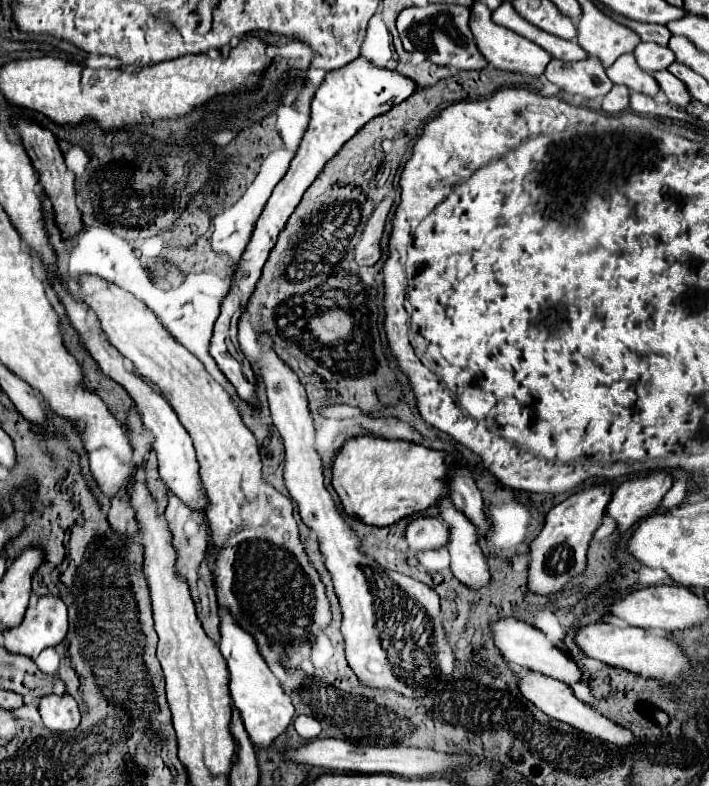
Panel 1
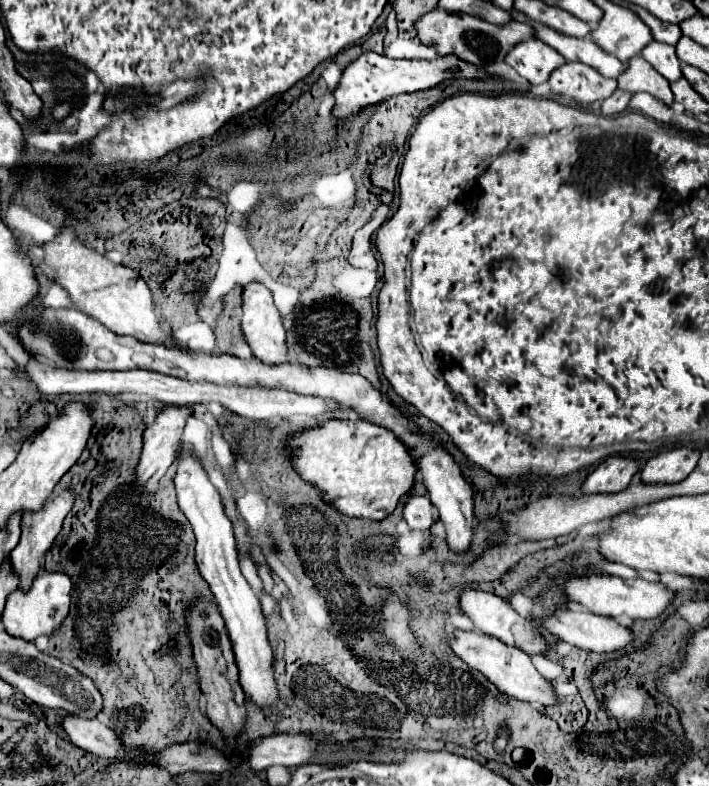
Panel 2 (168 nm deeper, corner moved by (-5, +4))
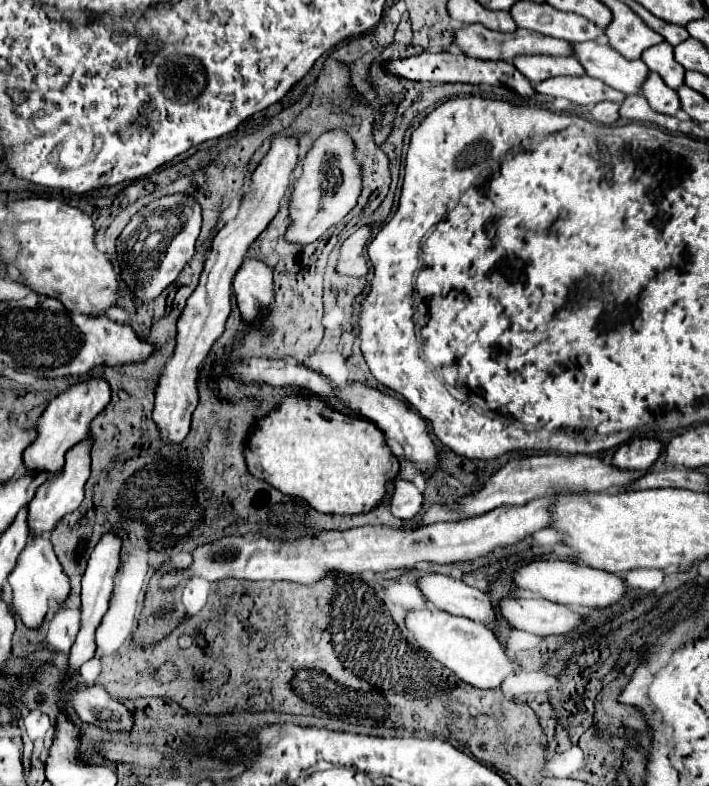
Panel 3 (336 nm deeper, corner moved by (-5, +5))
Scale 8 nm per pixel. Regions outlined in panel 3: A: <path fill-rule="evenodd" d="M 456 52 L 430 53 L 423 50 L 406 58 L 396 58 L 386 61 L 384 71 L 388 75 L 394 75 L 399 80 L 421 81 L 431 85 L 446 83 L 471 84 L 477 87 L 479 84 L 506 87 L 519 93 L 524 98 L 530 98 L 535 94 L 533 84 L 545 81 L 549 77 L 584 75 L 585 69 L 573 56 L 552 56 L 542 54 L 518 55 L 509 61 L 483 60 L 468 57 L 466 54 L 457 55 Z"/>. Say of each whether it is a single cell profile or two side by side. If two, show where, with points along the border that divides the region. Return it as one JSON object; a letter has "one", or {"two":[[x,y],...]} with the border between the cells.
{"A":{"two":[[511,62],[521,73],[532,84]]}}

